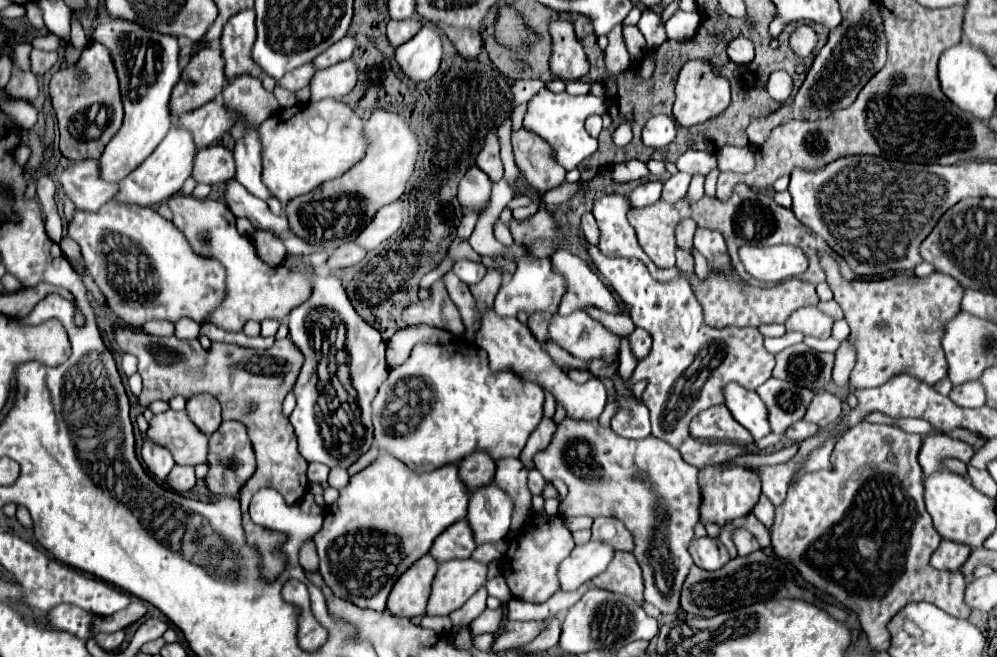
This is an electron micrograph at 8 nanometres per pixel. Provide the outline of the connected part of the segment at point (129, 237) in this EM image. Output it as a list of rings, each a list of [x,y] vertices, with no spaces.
[[[110,200],[98,212],[76,210],[72,222],[68,224],[68,236],[80,246],[82,260],[86,264],[88,274],[94,278],[110,308],[122,318],[124,324],[142,326],[148,320],[170,320],[176,322],[182,316],[188,316],[202,324],[204,316],[208,316],[222,300],[224,292],[224,272],[216,260],[202,260],[190,252],[186,238],[178,228],[162,218],[154,208],[124,204],[118,200]]]

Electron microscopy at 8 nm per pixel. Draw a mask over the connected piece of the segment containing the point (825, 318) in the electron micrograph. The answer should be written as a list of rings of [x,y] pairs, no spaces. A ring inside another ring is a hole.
[[[804,306],[804,308],[798,308],[798,312],[792,312],[784,324],[786,324],[786,330],[800,330],[806,336],[828,338],[832,334],[834,318],[824,314],[816,306]]]

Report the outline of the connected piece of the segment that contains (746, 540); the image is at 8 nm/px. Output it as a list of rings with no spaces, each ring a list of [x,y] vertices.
[[[736,530],[736,534],[734,534],[734,544],[736,544],[736,548],[738,548],[738,556],[748,556],[748,554],[760,550],[758,540],[756,540],[750,532],[746,532],[746,530]]]

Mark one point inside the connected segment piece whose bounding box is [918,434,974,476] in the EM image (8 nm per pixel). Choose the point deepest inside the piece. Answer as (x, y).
(936, 446)

